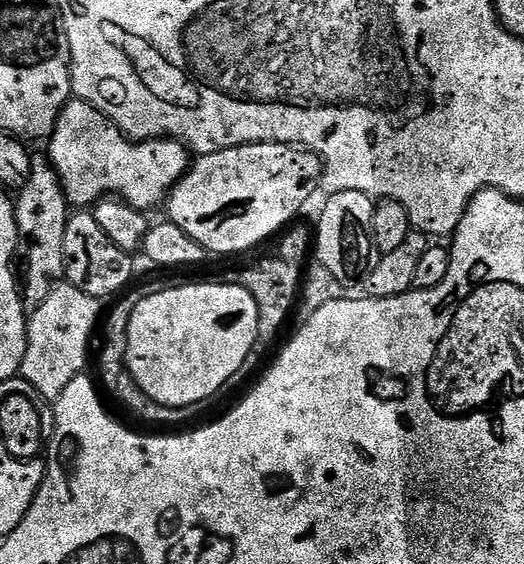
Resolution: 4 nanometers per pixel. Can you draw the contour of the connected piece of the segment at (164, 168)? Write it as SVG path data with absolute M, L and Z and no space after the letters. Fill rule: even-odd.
M73 98L60 110L56 128L47 140L47 158L58 173L60 184L64 186L64 195L69 204L76 209L88 209L105 197L119 197L131 203L145 213L152 213L155 207L163 208L172 193L173 187L187 173L190 166L190 151L179 139L165 137L162 139L141 139L139 141L127 136L116 124L84 100Z

